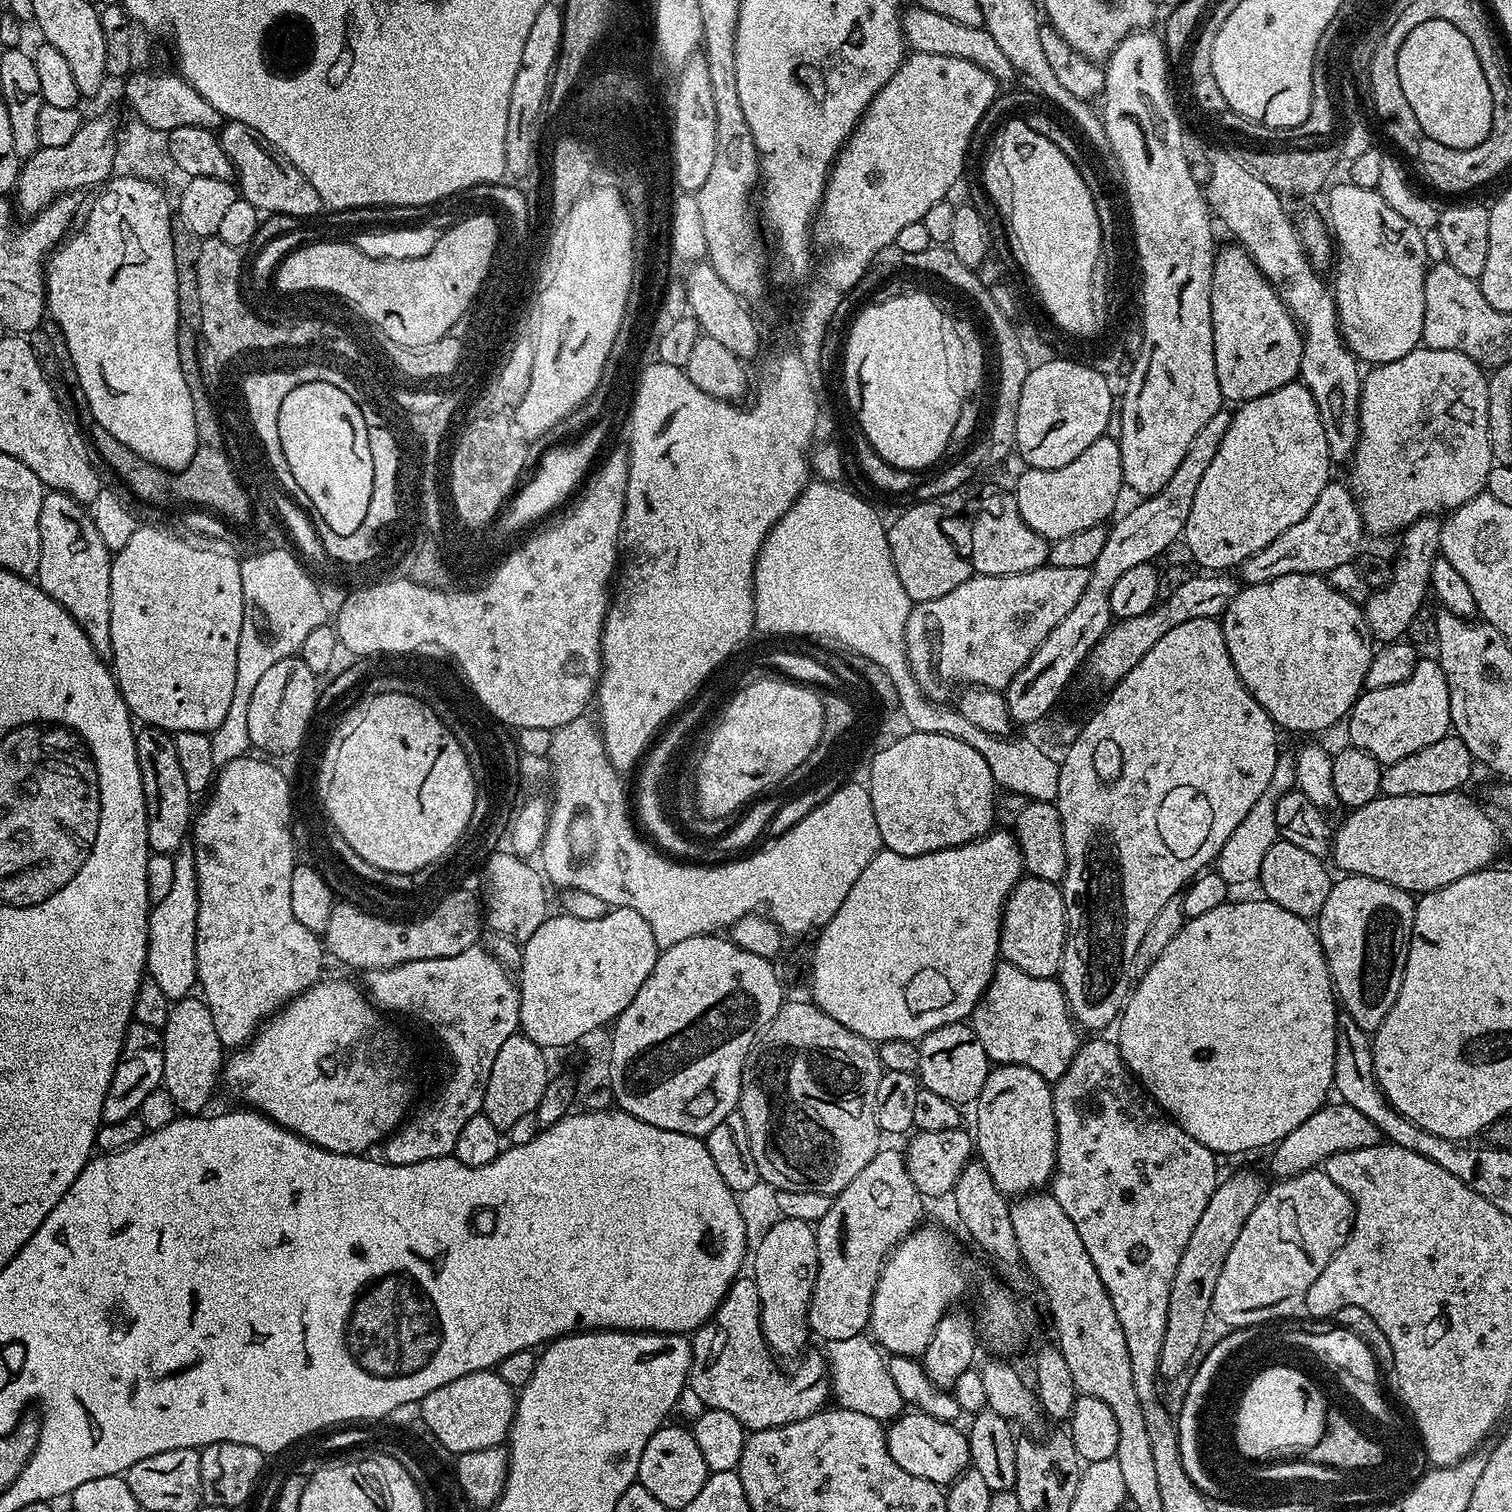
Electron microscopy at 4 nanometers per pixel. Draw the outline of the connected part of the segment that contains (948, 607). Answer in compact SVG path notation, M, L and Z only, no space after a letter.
M1045 566L1022 574L981 576L974 574L962 586L954 586L950 594L942 598L930 598L930 602L913 603L910 618L906 618L904 634L905 656L910 670L924 695L937 702L947 701L952 691L965 686L979 686L984 690L1003 690L1008 683L1030 662L1034 650L1046 642L1050 630L1074 610L1074 602L1086 590L1089 569L1054 568Z

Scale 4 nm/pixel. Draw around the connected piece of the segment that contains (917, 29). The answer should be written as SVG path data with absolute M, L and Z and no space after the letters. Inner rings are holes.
M919 6L905 7L900 18L900 25L904 31L904 43L912 52L966 58L968 62L974 62L979 68L989 72L997 82L1004 82L1014 76L1009 59L1002 54L1001 47L994 42L994 38L984 27L961 26L943 14L934 14Z

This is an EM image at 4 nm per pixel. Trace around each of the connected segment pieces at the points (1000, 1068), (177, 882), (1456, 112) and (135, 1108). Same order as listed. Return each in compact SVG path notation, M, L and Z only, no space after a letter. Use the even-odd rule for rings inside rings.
M997 1064L989 1071L982 1086L982 1094L974 1101L975 1108L974 1148L986 1170L990 1170L994 1186L998 1186L998 1190L1009 1198L1043 1189L1051 1181L1052 1173L1056 1170L1056 1123L1052 1084L1044 1080L1042 1074L1034 1074L1034 1070L1026 1066Z
M185 846L179 852L172 856L172 865L176 867L174 874L174 882L170 882L170 891L166 894L166 898L162 898L162 902L152 904L148 913L148 949L146 950L146 976L147 979L158 982L158 986L162 990L162 994L166 994L170 1002L184 999L189 993L197 987L196 982L196 923L198 922L198 878L196 877L196 867L194 866L194 850L191 846Z
M1428 23L1425 28L1418 26L1410 30L1412 36L1406 36L1408 44L1402 44L1404 52L1398 52L1399 85L1402 94L1410 102L1410 110L1414 110L1418 118L1421 133L1427 139L1451 148L1473 148L1478 146L1490 134L1492 125L1492 95L1488 85L1488 76L1482 74L1482 66L1478 62L1478 54L1474 54L1474 46L1470 46L1466 36L1460 36L1456 28L1448 28L1448 24Z
M131 1023L124 1035L122 1054L116 1063L110 1086L106 1090L106 1102L102 1106L103 1123L122 1122L122 1118L137 1115L142 1101L150 1090L161 1087L164 1082L164 1037L161 1029Z

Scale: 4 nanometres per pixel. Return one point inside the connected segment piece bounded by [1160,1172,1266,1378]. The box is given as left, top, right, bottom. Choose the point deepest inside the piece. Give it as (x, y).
(1191, 1293)

